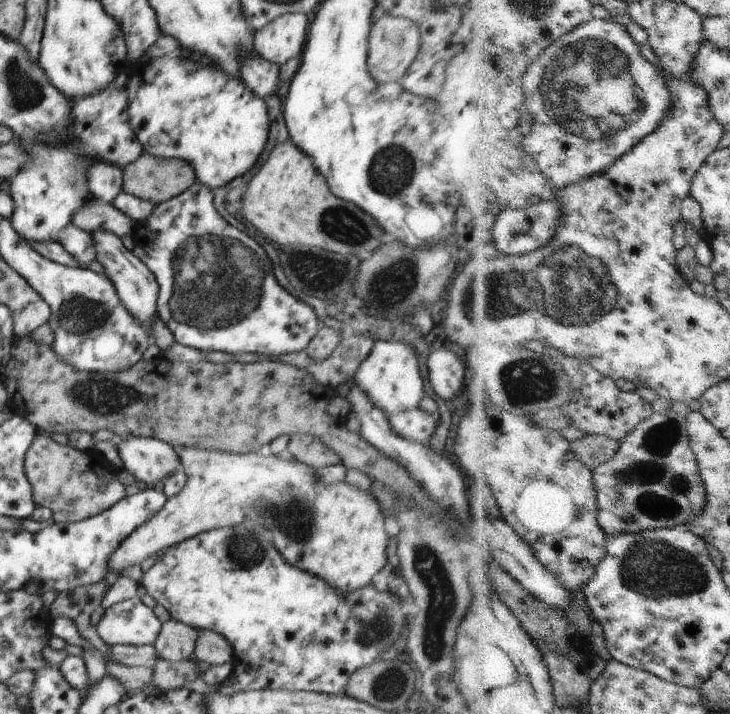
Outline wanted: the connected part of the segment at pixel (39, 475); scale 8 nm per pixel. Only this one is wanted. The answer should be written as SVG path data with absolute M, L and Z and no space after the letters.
M36 427L34 442L25 454L24 468L32 485L34 503L51 508L52 512L56 512L58 506L62 506L64 510L74 510L76 518L72 520L100 514L126 496L126 487L120 483L118 476L104 468L94 453L81 451L70 445L69 435L66 433L53 433Z

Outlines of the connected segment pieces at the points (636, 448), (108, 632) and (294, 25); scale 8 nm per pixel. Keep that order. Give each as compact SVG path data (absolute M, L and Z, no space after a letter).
M675 411L654 413L621 444L620 450L595 470L599 498L599 521L612 540L620 533L641 533L650 529L683 527L705 511L709 503L707 484L702 478L689 433L689 420Z
M136 596L109 606L96 629L104 647L152 645L161 625L162 622L153 609Z
M286 13L255 32L256 54L274 64L284 64L298 56L308 32L306 13Z

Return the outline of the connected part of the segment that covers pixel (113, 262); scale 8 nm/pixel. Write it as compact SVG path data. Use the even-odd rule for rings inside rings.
M96 229L90 232L96 251L96 259L104 267L104 272L112 281L122 304L138 319L149 332L151 322L157 314L158 283L150 269L130 250L124 247L122 239L113 232Z

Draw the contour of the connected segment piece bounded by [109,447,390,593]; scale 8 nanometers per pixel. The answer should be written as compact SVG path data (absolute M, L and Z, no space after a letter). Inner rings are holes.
M182 447L176 449L179 458L181 460L181 468L184 474L187 476L183 489L172 498L167 498L165 506L162 510L155 514L150 520L147 520L142 526L139 526L134 532L131 532L122 542L121 545L114 551L109 558L109 571L117 573L124 568L132 565L140 565L142 561L154 554L159 556L167 548L177 545L179 542L186 540L186 538L192 538L196 534L202 534L209 530L231 527L232 525L255 523L259 519L264 523L263 530L260 531L262 539L272 539L276 550L282 555L282 558L291 565L297 566L303 571L311 572L320 578L323 578L327 583L330 583L335 589L338 589L341 593L347 593L348 590L355 591L362 588L364 585L371 582L372 576L377 572L380 572L386 564L386 546L388 546L388 539L390 538L384 529L385 515L380 511L380 505L376 501L376 497L372 495L370 491L363 491L356 486L350 485L347 481L341 481L332 484L323 484L316 479L316 470L306 463L300 462L298 458L294 459L292 456L275 454L265 455L262 452L258 453L229 453L217 450L200 449L199 447Z

